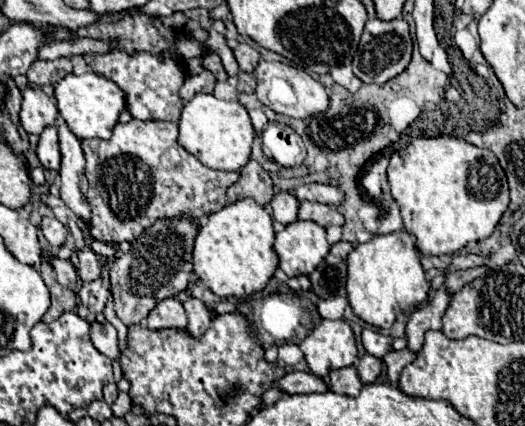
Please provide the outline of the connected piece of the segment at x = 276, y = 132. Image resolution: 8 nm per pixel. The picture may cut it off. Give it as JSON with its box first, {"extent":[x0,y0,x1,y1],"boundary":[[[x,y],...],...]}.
{"extent":[262,122,306,168],"boundary":[[[268,122],[262,130],[262,150],[266,158],[286,168],[302,166],[306,158],[306,146],[302,138],[290,126],[280,122]]]}

